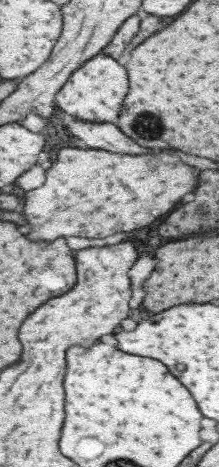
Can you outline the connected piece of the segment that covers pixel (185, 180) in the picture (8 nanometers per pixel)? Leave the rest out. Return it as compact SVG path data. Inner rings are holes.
M67 146L58 150L56 160L45 173L44 185L25 192L22 209L30 225L26 237L42 241L76 235L96 242L114 233L142 229L168 213L182 195L198 185L198 171L182 163L176 151L132 157L101 149Z

